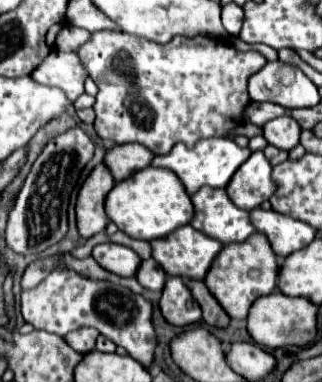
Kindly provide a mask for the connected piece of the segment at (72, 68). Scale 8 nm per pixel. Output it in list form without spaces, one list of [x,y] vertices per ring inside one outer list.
[[[54,49],[34,71],[32,79],[42,85],[60,87],[70,101],[76,101],[84,93],[84,67],[76,61],[74,53],[62,53]]]

